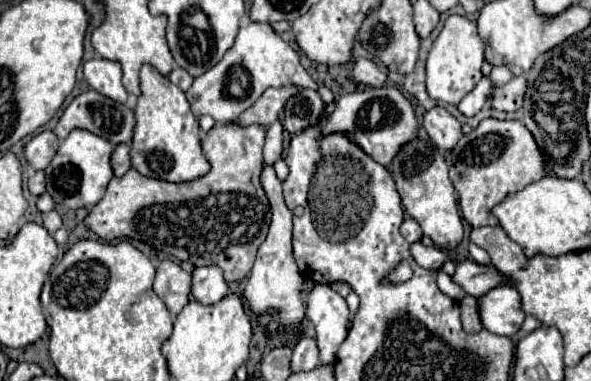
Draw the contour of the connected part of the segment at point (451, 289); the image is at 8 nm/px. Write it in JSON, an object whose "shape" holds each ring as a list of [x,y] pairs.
{"shape":[[[443,270],[437,272],[437,284],[439,284],[439,288],[441,288],[447,296],[453,296],[453,300],[465,298],[465,290],[463,290],[459,284],[455,284],[455,282],[451,280],[451,276],[447,276]]]}

